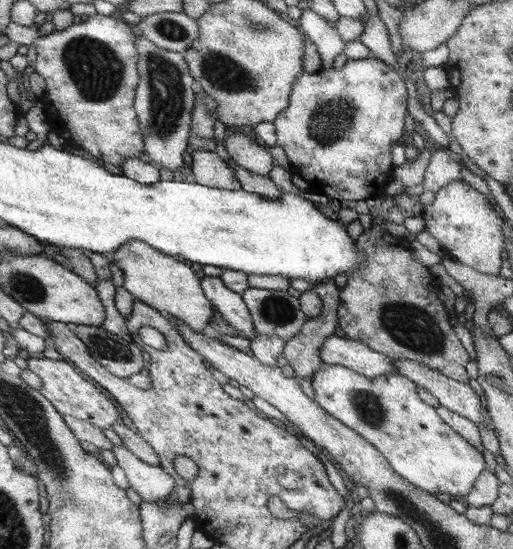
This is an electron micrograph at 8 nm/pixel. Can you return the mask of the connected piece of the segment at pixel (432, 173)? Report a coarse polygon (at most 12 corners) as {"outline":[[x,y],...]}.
{"outline":[[433,150],[422,187],[437,194],[462,180],[457,156]]}

